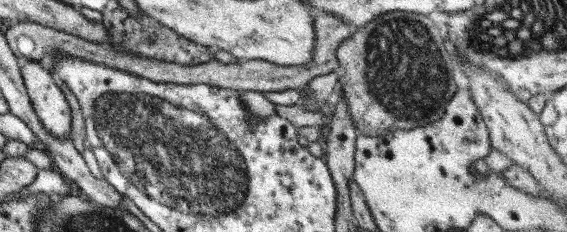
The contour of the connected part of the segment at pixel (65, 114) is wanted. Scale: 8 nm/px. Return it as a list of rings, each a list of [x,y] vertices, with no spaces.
[[[28,62],[20,72],[25,82],[33,109],[44,128],[56,138],[69,138],[72,126],[71,108],[61,87],[56,85],[52,75],[38,62]]]

